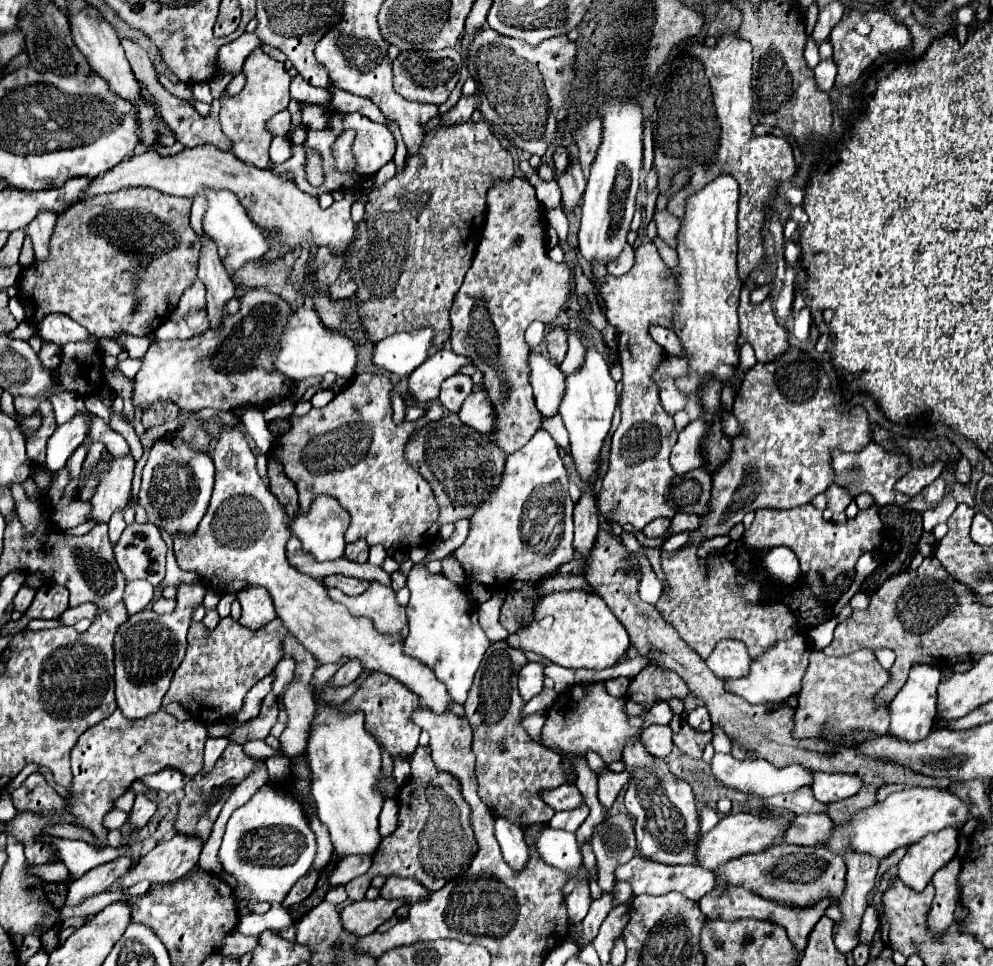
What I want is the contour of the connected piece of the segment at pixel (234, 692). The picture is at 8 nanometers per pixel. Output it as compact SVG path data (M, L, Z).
M223 618L213 632L207 632L201 622L191 622L187 654L177 668L171 688L163 698L162 706L181 702L195 720L213 722L223 720L241 710L245 694L267 674L271 674L277 662L283 658L283 638L287 628L277 618L267 628L251 632L231 618Z

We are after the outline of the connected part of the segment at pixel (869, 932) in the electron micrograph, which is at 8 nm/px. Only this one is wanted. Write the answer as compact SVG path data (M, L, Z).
M869 906L867 912L865 912L865 916L863 916L863 924L861 924L861 942L863 942L863 944L871 946L871 938L873 938L873 934L875 934L877 926L879 926L879 920L877 920L875 908Z

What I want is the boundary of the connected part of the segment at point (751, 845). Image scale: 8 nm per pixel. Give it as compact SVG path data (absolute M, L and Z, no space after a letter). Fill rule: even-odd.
M747 812L727 814L723 820L719 820L719 824L713 830L709 830L705 834L699 834L697 864L703 866L703 868L709 868L709 870L715 870L721 864L725 864L727 860L739 858L747 852L761 852L761 848L783 842L783 824L787 824L789 818L791 818L791 814L777 816L777 818L753 816L753 814L747 814Z

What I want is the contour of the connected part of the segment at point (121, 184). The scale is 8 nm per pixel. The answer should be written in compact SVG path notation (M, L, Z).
M195 146L185 148L179 154L173 156L159 156L157 152L147 152L141 156L131 156L129 160L123 160L123 164L117 164L103 176L97 176L89 182L85 190L85 198L97 196L97 194L109 194L117 192L121 188L133 188L133 186L147 186L155 188L165 194L173 196L185 196L193 198L203 192L205 186L219 188L219 190L231 190L239 196L241 204L247 208L247 214L257 224L265 226L267 230L279 230L283 242L291 246L293 250L301 248L301 242L309 242L311 246L329 246L333 252L341 254L347 244L353 238L355 224L351 220L351 204L355 202L355 192L347 190L341 202L333 202L331 208L323 210L319 208L317 198L301 192L293 182L281 180L273 172L263 172L251 164L247 164L235 158L233 152L219 152L215 146Z

